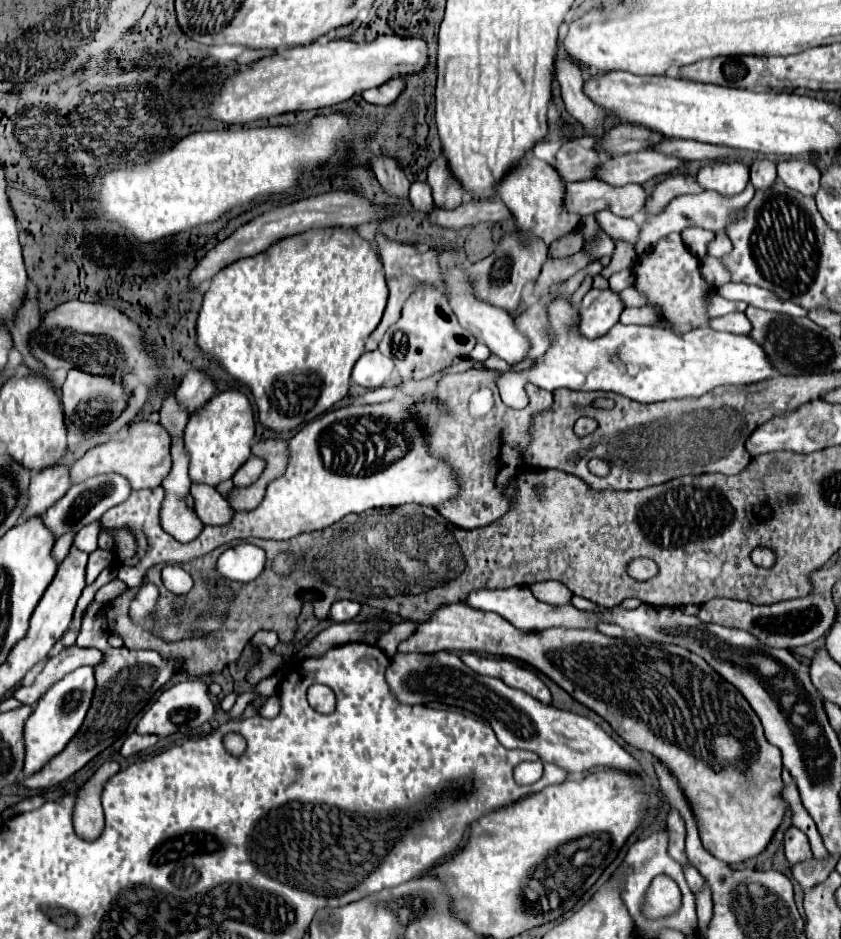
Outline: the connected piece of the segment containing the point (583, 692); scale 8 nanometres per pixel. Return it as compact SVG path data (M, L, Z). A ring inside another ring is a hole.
M448 604L448 606L440 606L436 608L430 618L426 622L418 622L416 624L416 632L402 640L400 642L397 651L399 652L420 652L420 654L430 654L430 652L440 652L440 650L446 650L446 652L486 652L486 654L494 654L494 656L510 656L510 658L516 658L516 660L524 660L528 662L530 666L538 668L540 672L544 672L548 678L552 678L560 688L564 688L572 698L576 698L578 702L582 702L584 706L588 706L590 710L594 710L596 714L600 714L606 722L612 724L614 730L620 732L620 736L640 748L640 750L646 750L650 754L654 754L656 758L660 758L678 778L680 778L680 784L684 786L684 792L692 804L692 810L694 810L694 816L698 820L698 830L700 830L700 840L704 844L704 848L716 856L718 860L726 862L728 866L736 866L736 864L742 864L750 858L756 858L758 854L762 854L768 844L772 842L778 826L782 824L784 816L786 816L786 802L782 798L782 788L784 788L784 782L782 782L782 756L780 756L780 750L776 746L772 746L770 742L766 742L764 738L764 732L762 732L762 724L758 720L758 716L754 714L754 710L750 708L750 704L744 700L744 696L732 686L728 684L716 670L712 670L708 666L708 662L704 658L700 658L698 654L686 650L686 648L680 648L680 646L670 646L670 650L662 644L656 644L656 642L640 642L638 638L610 638L610 636L604 636L596 630L580 630L580 628L548 628L548 630L542 630L542 632L522 632L518 628L514 628L512 624L508 624L508 620L500 618L498 614L494 612L482 612L482 610L476 610L476 608L470 608L468 604ZM748 770L752 770L752 778L756 778L756 786L744 786L744 774L748 774Z

